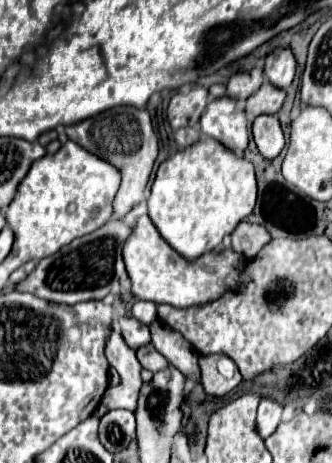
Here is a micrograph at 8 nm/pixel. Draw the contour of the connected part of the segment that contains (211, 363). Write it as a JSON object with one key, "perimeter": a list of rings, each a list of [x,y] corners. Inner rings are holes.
{"perimeter":[[[212,354],[212,356],[202,356],[200,358],[200,370],[202,370],[202,386],[204,386],[204,392],[208,396],[224,396],[228,394],[230,390],[234,390],[240,382],[242,382],[242,376],[236,372],[230,380],[224,378],[218,368],[216,368],[216,362],[218,362],[218,354]]]}

